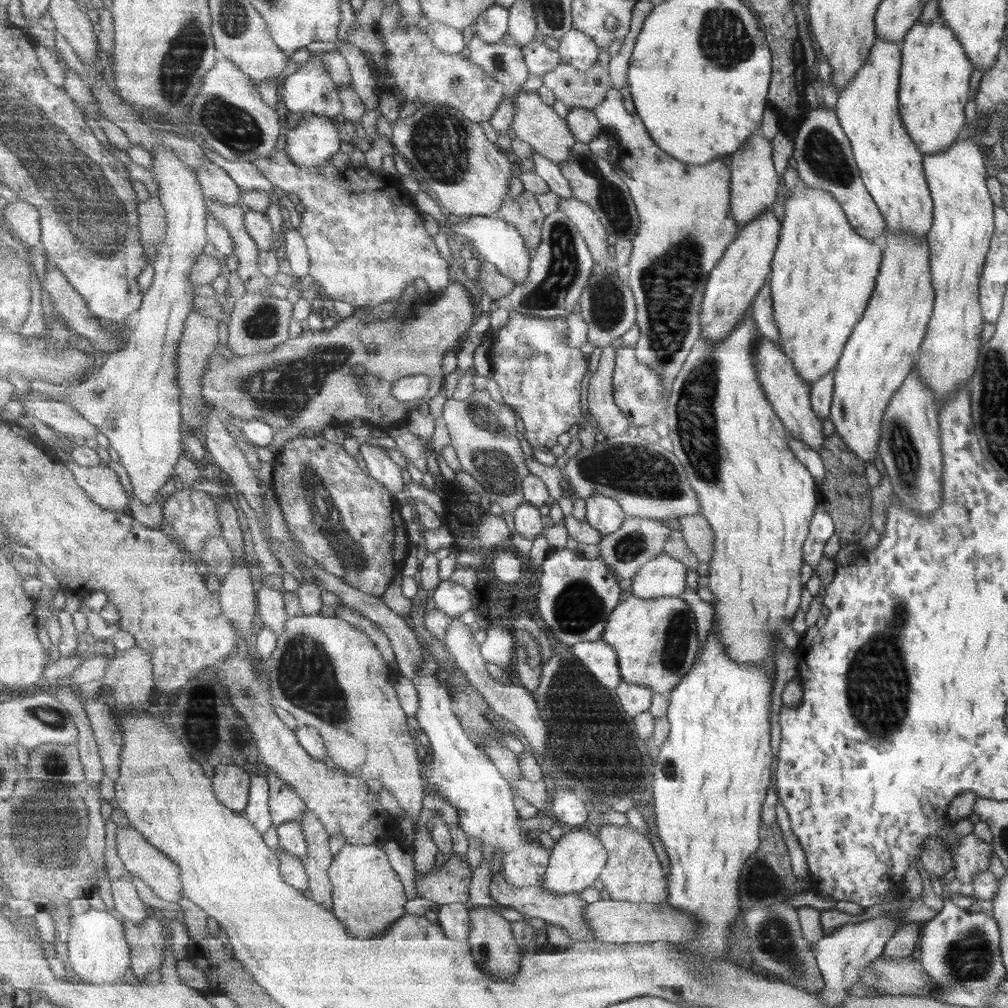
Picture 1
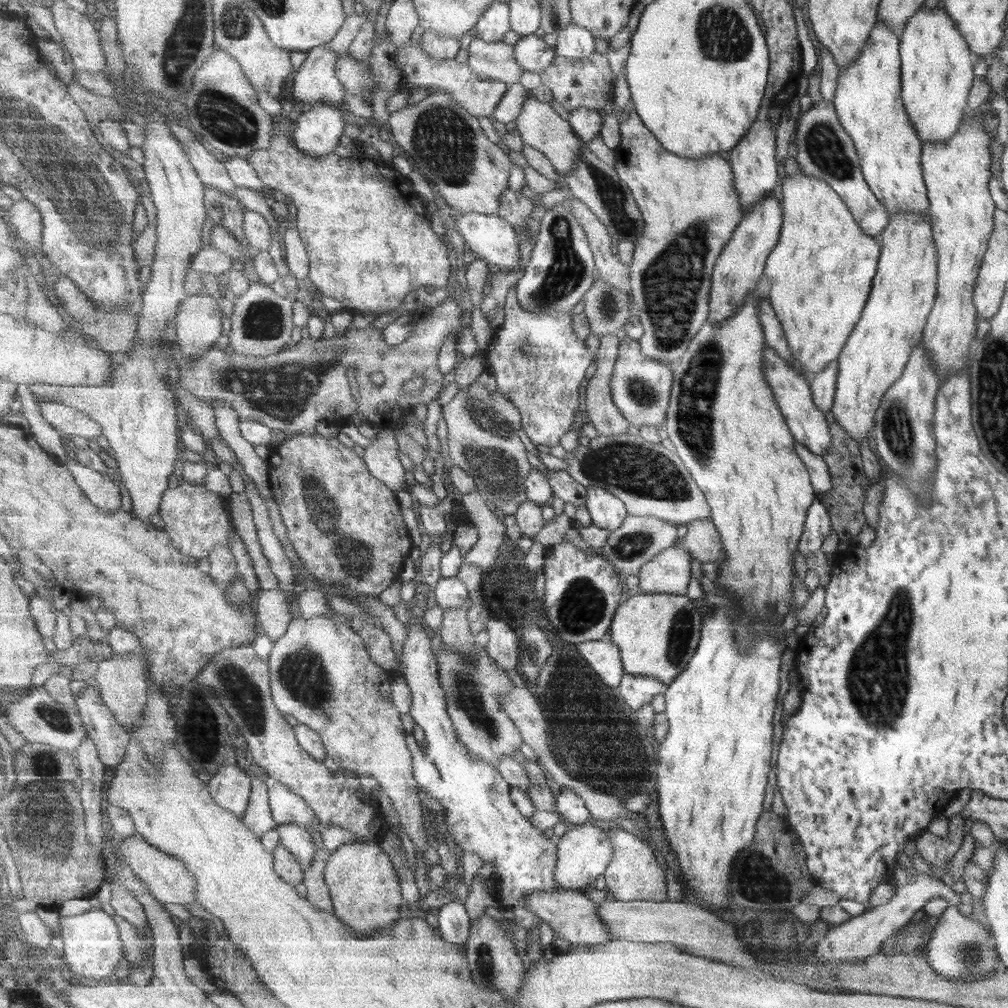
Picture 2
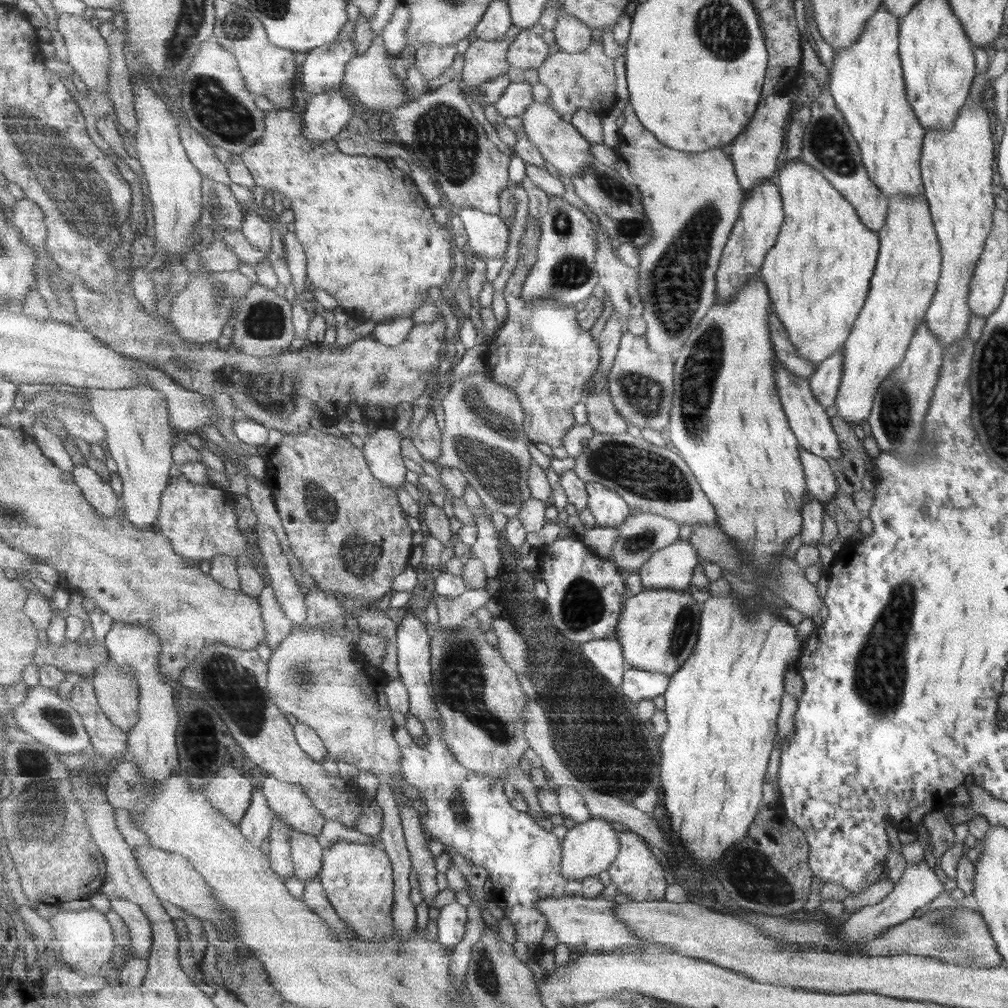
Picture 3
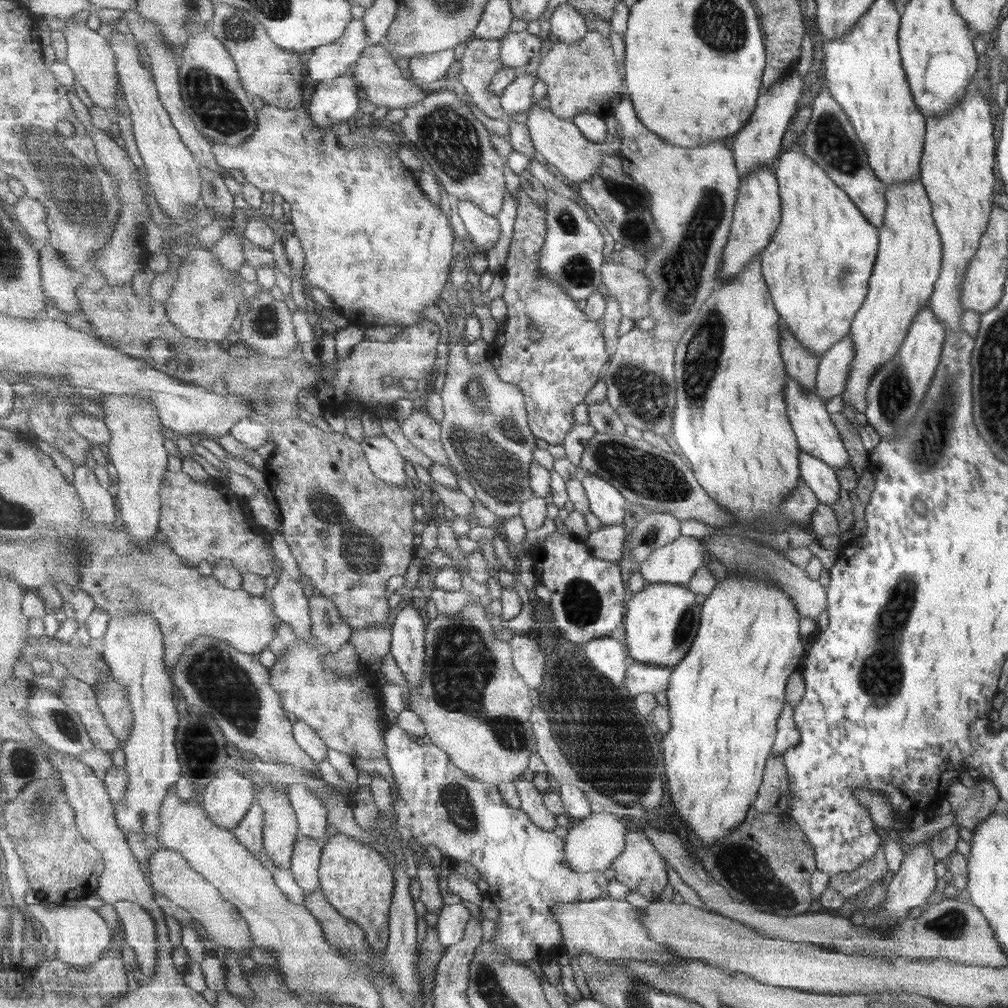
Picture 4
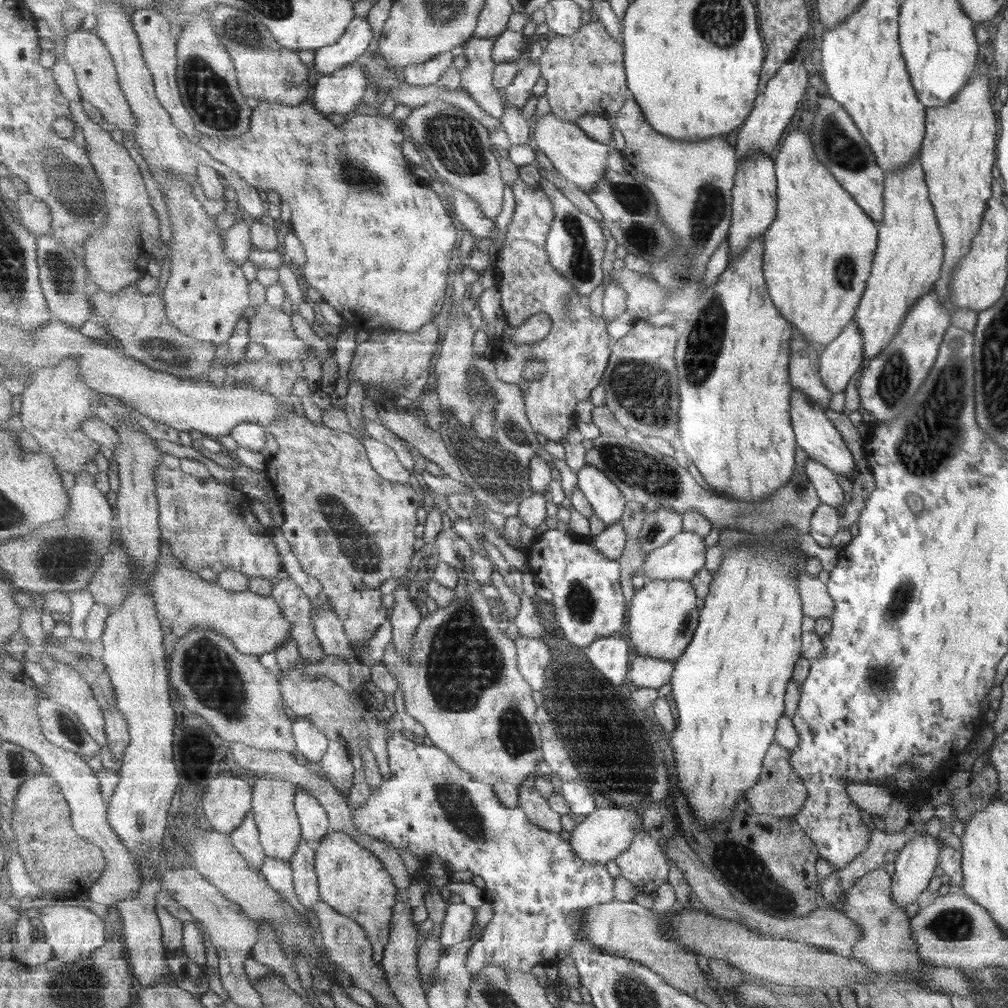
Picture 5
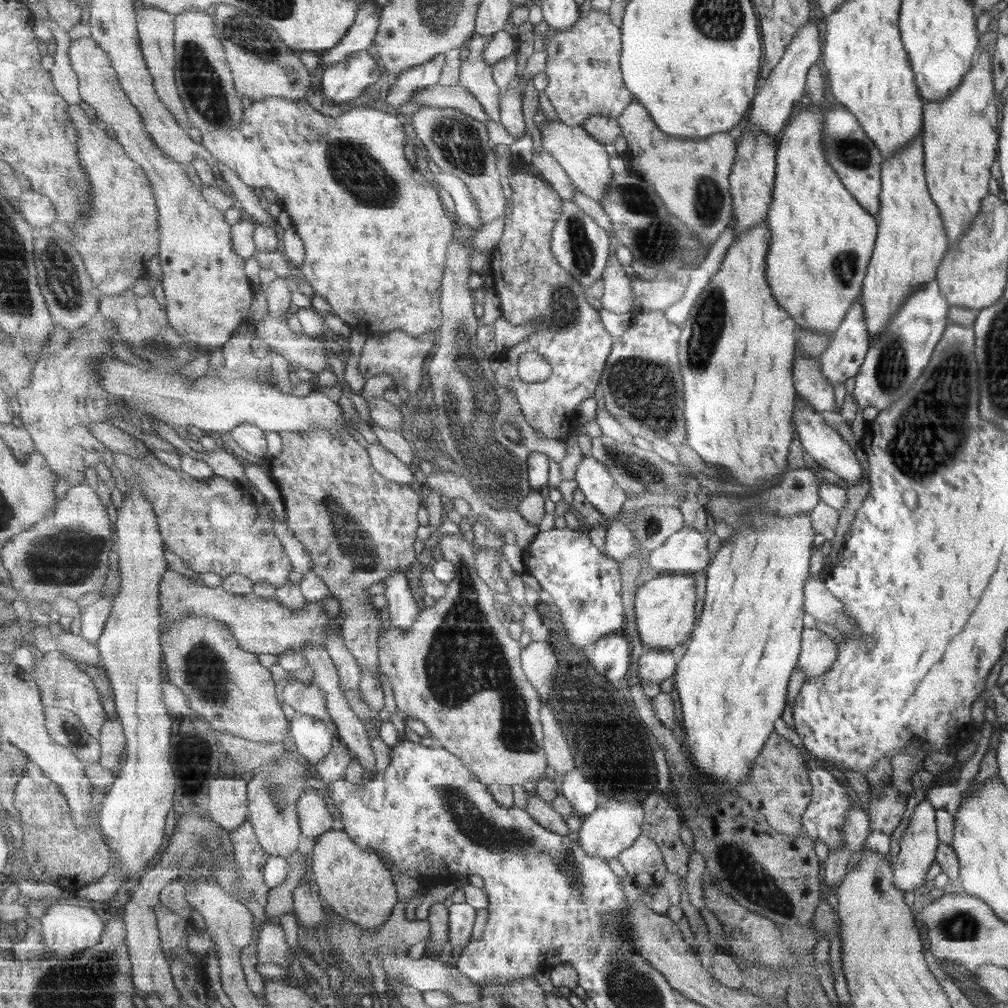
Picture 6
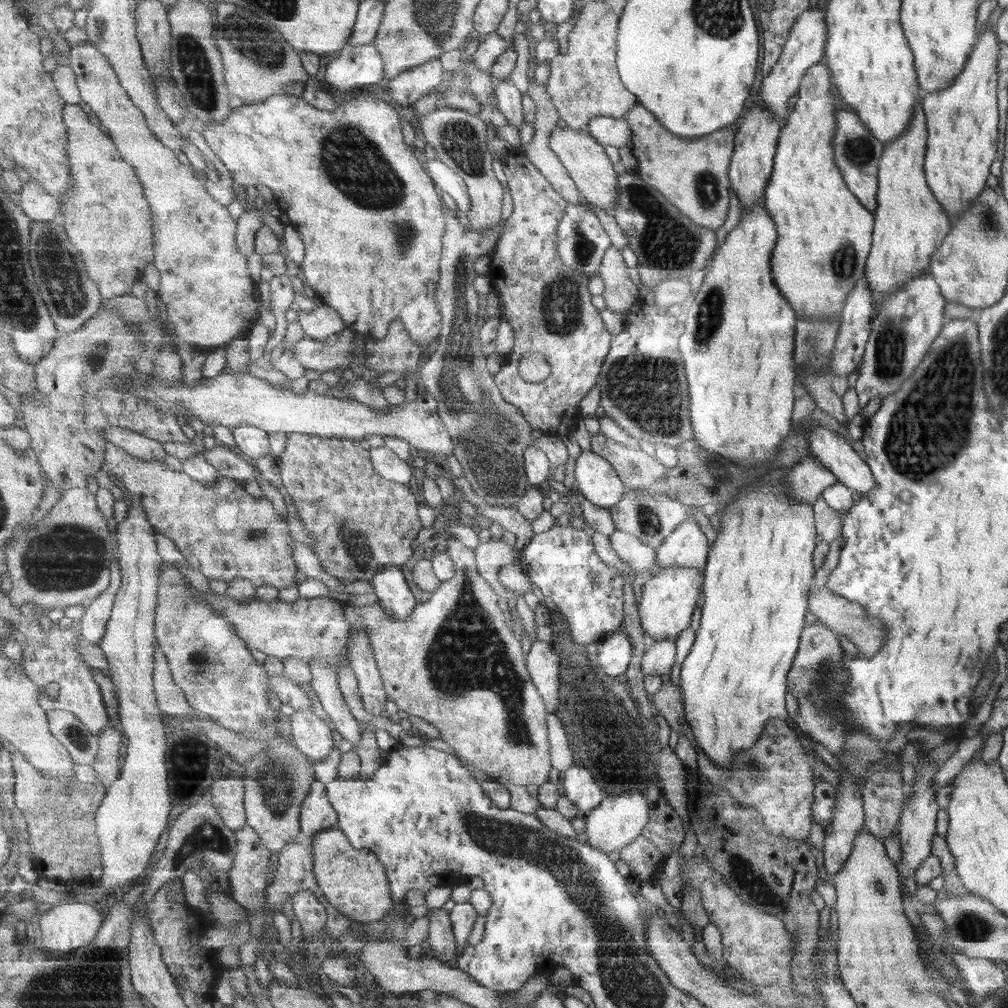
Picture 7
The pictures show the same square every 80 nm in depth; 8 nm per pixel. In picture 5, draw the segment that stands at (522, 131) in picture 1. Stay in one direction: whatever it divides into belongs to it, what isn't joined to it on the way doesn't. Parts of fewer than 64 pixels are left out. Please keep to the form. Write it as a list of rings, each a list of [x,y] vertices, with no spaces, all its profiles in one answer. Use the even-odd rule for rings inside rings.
[[[549,111],[541,112],[534,127],[534,140],[537,148],[549,158],[560,174],[586,193],[594,191],[606,179],[609,170],[607,156],[614,150],[608,144],[590,137],[579,125],[561,120]]]

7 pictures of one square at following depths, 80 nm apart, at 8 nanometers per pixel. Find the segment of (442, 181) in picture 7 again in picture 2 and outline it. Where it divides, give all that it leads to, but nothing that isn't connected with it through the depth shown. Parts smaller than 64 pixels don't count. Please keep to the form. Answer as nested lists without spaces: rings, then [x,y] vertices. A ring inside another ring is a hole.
[[[479,212],[460,213],[457,222],[459,234],[464,237],[465,245],[468,245],[475,257],[498,265],[502,271],[513,272],[521,268],[521,256],[519,256],[519,240],[521,237],[515,232],[512,224],[501,218],[498,214],[491,215]]]

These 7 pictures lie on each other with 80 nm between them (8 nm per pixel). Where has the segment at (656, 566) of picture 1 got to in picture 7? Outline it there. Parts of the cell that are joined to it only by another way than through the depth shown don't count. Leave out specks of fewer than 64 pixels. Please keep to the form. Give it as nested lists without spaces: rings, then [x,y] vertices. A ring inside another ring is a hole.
[[[687,519],[657,549],[656,564],[662,568],[704,569],[710,555],[709,540],[695,519]]]

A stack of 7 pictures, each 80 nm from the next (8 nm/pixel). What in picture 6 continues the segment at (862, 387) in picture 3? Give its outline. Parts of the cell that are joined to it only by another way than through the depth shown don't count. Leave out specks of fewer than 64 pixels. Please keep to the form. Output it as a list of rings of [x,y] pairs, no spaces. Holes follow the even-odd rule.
[[[920,134],[908,142],[902,150],[898,150],[891,158],[886,158],[880,162],[879,208],[875,218],[878,235],[875,237],[871,257],[865,268],[865,275],[861,284],[861,296],[859,296],[869,343],[885,329],[889,319],[893,317],[909,295],[917,291],[923,283],[934,281],[937,265],[941,263],[941,257],[948,248],[939,211],[933,204],[926,187],[922,162],[923,151]]]

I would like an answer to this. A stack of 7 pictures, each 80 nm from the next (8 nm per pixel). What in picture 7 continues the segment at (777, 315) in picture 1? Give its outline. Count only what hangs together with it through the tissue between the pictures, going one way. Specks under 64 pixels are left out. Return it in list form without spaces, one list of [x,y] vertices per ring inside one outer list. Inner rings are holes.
[[[819,62],[807,68],[797,89],[797,101],[779,129],[773,158],[773,170],[763,189],[763,204],[773,217],[777,238],[770,260],[775,287],[793,309],[796,319],[835,319],[840,317],[845,296],[855,281],[864,276],[865,260],[870,251],[873,215],[847,190],[833,163],[831,137],[836,111],[828,68]]]

